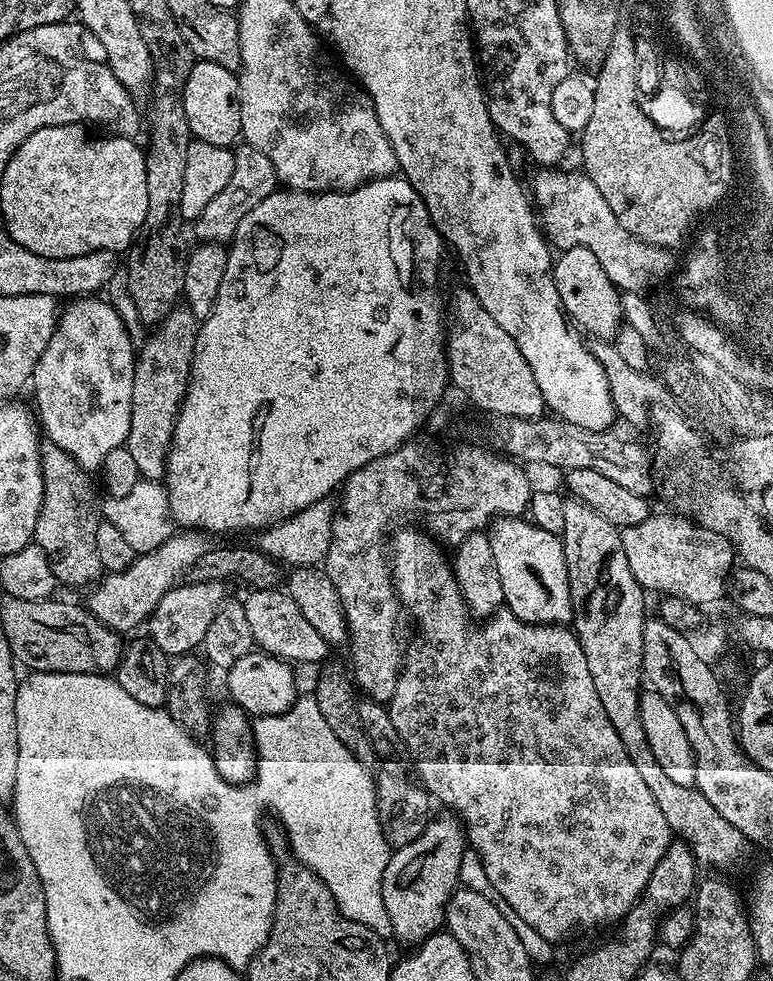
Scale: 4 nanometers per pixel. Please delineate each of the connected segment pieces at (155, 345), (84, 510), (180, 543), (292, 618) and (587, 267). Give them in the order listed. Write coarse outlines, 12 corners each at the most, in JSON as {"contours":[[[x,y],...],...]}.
{"contours":[[[177,306],[138,348],[126,447],[164,479],[188,393],[196,315]],[[40,445],[34,542],[61,585],[102,576],[91,475]],[[177,531],[87,593],[107,628],[141,627],[210,547]],[[280,588],[242,603],[253,645],[319,665],[329,644]],[[585,248],[555,257],[569,317],[611,341],[624,320],[620,289]]]}

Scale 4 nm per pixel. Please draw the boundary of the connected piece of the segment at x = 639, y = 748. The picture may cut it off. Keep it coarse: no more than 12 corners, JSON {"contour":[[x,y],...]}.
{"contour":[[565,499],[570,624],[630,762],[697,865],[744,856],[670,782],[640,713],[646,592],[621,529]]}

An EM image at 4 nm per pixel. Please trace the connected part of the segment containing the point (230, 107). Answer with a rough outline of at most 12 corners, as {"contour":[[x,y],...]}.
{"contour":[[196,60],[188,131],[210,146],[242,136],[239,75]]}

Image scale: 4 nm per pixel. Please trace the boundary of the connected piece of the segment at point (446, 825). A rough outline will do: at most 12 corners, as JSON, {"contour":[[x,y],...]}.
{"contour":[[455,814],[429,819],[389,855],[382,902],[392,936],[445,927],[466,847]]}

